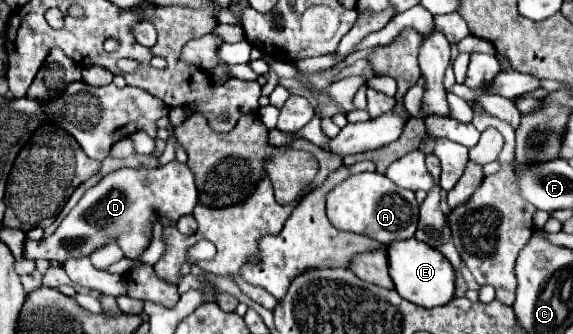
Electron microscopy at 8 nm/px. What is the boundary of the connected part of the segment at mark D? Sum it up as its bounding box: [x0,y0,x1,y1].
[25,161,197,263]

